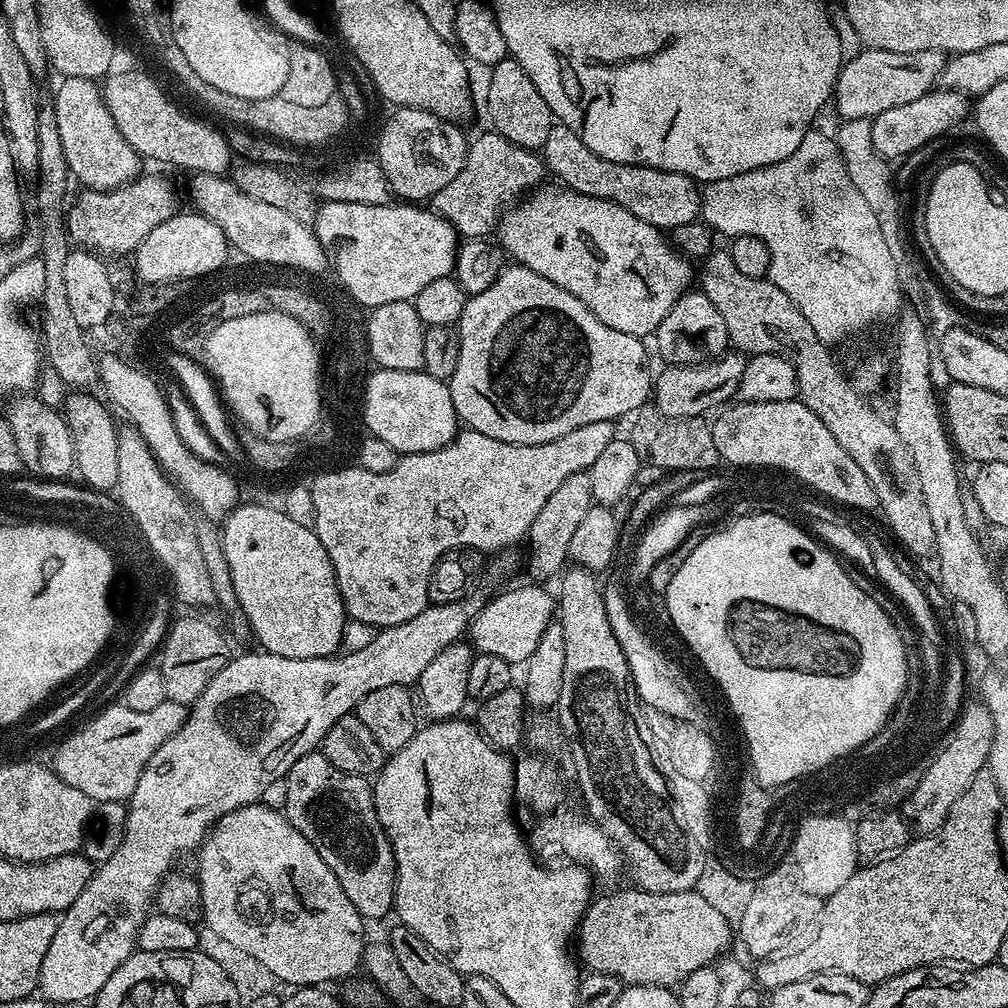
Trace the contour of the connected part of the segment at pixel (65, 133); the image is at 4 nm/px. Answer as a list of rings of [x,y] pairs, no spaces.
[[[66,76],[59,81],[61,84],[56,88],[54,103],[56,106],[56,121],[58,122],[58,135],[62,138],[62,150],[66,154],[68,171],[73,177],[76,176],[84,183],[85,189],[93,192],[110,192],[113,188],[123,188],[131,184],[133,180],[141,175],[142,157],[133,150],[119,133],[114,118],[104,101],[101,85],[94,80],[78,78],[77,76]]]

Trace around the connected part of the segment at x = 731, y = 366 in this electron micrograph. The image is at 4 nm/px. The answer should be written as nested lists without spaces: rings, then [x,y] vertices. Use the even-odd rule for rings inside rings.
[[[729,350],[723,356],[709,360],[707,364],[677,364],[665,367],[665,372],[654,380],[655,411],[667,416],[669,420],[687,416],[703,417],[708,414],[704,412],[711,408],[719,409],[736,396],[747,366],[748,360],[739,351]]]

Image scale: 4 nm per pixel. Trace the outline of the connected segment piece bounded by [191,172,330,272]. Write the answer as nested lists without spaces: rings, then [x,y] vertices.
[[[205,172],[193,175],[192,200],[195,211],[214,221],[224,231],[229,245],[252,260],[261,260],[264,264],[285,264],[288,268],[301,268],[304,272],[320,272],[329,267],[328,253],[318,242],[315,231],[309,225],[282,214],[266,202],[242,194],[231,179],[224,176],[211,176]]]

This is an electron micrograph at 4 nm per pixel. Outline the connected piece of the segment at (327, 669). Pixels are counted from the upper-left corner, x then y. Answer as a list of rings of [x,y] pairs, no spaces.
[[[472,599],[455,600],[449,604],[429,603],[428,607],[422,610],[422,614],[417,614],[414,618],[410,618],[410,622],[402,622],[398,626],[379,629],[375,633],[376,637],[373,640],[366,641],[361,648],[356,648],[353,652],[346,653],[345,656],[333,654],[330,656],[319,656],[318,658],[282,658],[278,654],[263,650],[248,652],[245,656],[233,655],[229,659],[228,665],[209,682],[206,690],[202,690],[200,697],[191,704],[186,722],[170,739],[162,742],[162,746],[158,746],[158,750],[154,750],[150,762],[146,762],[146,766],[138,778],[138,786],[134,786],[134,794],[126,804],[128,821],[124,827],[124,837],[118,846],[118,850],[114,850],[114,854],[110,854],[110,858],[103,861],[93,871],[92,877],[88,879],[88,884],[82,890],[82,894],[78,894],[78,898],[74,898],[74,902],[59,917],[56,929],[54,930],[54,938],[50,942],[50,950],[46,950],[46,958],[42,958],[42,970],[40,971],[40,983],[38,985],[39,995],[45,1000],[54,1001],[58,1006],[64,1006],[64,1004],[80,1004],[83,1000],[91,1001],[96,997],[102,990],[102,986],[106,986],[106,978],[110,978],[110,974],[114,974],[114,970],[118,970],[118,966],[122,966],[122,962],[126,962],[126,958],[132,955],[134,941],[140,934],[140,926],[150,914],[151,908],[148,907],[151,904],[153,907],[154,901],[157,899],[166,877],[175,869],[172,867],[175,866],[176,859],[184,851],[195,853],[200,845],[204,843],[212,829],[224,817],[229,816],[232,812],[236,812],[239,808],[244,807],[245,804],[259,802],[262,798],[262,790],[266,790],[266,786],[270,786],[270,782],[278,782],[279,780],[285,779],[290,770],[290,766],[294,766],[294,762],[298,758],[302,758],[306,753],[313,751],[323,741],[327,731],[340,718],[351,713],[362,698],[366,698],[374,690],[382,690],[382,686],[398,686],[399,684],[412,686],[420,681],[422,670],[426,670],[426,666],[430,666],[430,662],[438,654],[442,654],[442,650],[446,650],[446,646],[457,643],[457,640],[463,637],[460,635],[463,632],[465,635],[471,629],[472,620],[480,613],[482,607],[481,601],[478,602]]]

